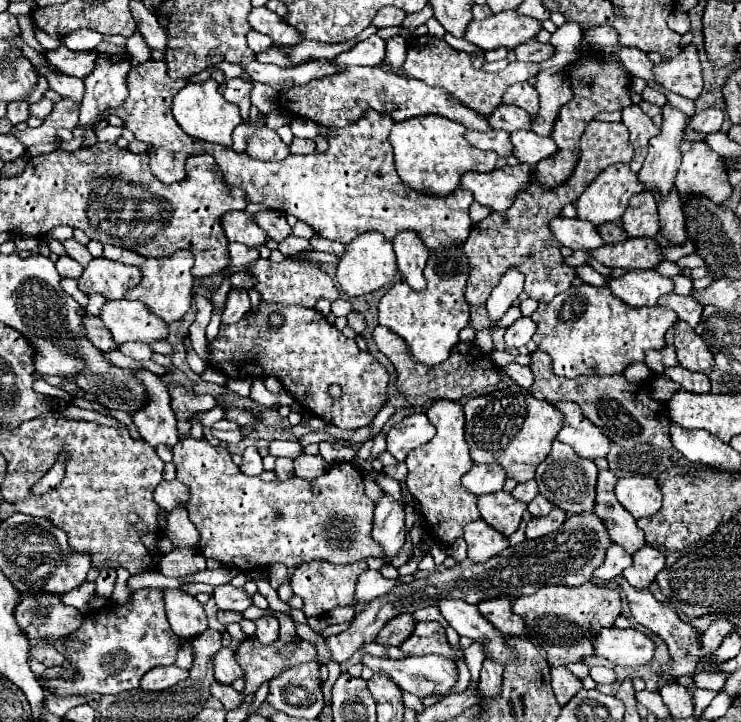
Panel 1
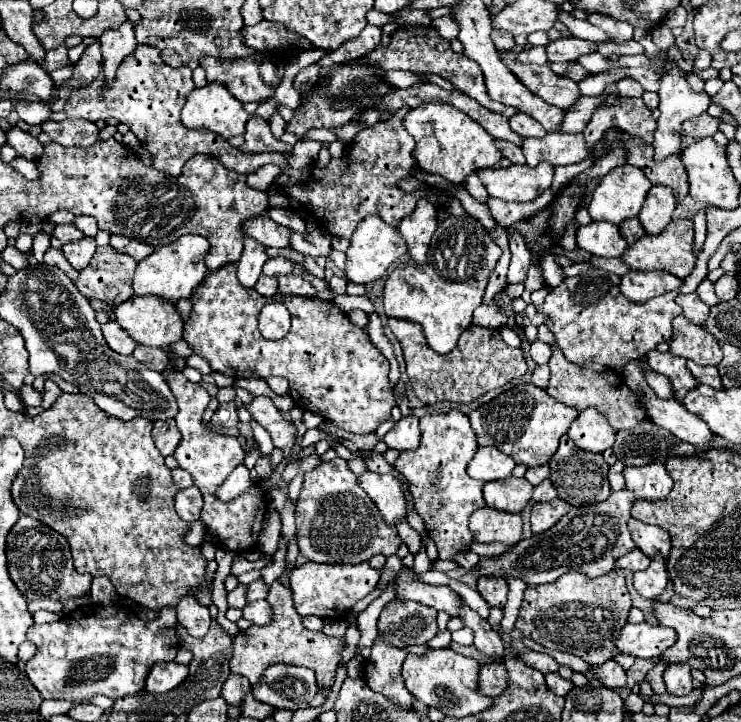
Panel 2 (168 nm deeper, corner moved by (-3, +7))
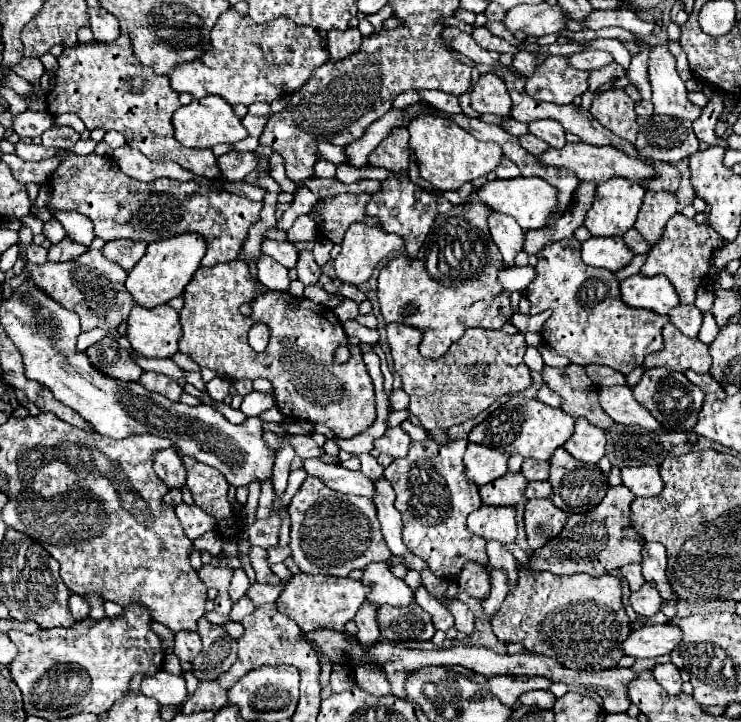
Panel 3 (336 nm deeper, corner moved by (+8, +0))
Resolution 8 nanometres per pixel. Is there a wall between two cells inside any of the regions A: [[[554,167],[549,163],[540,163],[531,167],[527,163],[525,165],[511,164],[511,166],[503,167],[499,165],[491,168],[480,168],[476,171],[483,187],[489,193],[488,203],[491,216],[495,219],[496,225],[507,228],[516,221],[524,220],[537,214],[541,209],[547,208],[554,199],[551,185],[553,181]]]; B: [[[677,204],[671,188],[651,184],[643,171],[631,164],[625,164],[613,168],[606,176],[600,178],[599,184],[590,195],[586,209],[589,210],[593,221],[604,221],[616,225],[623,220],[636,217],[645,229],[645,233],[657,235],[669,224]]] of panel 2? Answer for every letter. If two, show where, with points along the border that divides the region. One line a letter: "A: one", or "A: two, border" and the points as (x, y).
A: two, border (550, 187), (547, 187), (537, 197), (526, 202), (504, 201), (490, 197)
B: two, border (653, 185), (644, 197), (636, 217)

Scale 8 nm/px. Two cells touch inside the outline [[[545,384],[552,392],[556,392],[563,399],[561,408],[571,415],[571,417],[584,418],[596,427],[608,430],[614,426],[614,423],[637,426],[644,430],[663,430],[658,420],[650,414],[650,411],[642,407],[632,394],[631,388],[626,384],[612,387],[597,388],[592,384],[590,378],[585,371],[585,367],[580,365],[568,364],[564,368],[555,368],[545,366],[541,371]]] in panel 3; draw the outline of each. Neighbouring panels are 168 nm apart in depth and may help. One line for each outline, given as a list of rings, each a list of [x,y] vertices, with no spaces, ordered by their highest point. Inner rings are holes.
[[[573,364],[564,368],[545,366],[541,374],[548,388],[563,399],[561,408],[575,420],[582,417],[603,430],[614,426],[615,422],[600,407],[597,385],[592,384],[585,367]]]
[[[626,384],[598,388],[600,407],[616,423],[627,426],[637,426],[644,430],[663,430],[658,420],[650,411],[642,407]]]

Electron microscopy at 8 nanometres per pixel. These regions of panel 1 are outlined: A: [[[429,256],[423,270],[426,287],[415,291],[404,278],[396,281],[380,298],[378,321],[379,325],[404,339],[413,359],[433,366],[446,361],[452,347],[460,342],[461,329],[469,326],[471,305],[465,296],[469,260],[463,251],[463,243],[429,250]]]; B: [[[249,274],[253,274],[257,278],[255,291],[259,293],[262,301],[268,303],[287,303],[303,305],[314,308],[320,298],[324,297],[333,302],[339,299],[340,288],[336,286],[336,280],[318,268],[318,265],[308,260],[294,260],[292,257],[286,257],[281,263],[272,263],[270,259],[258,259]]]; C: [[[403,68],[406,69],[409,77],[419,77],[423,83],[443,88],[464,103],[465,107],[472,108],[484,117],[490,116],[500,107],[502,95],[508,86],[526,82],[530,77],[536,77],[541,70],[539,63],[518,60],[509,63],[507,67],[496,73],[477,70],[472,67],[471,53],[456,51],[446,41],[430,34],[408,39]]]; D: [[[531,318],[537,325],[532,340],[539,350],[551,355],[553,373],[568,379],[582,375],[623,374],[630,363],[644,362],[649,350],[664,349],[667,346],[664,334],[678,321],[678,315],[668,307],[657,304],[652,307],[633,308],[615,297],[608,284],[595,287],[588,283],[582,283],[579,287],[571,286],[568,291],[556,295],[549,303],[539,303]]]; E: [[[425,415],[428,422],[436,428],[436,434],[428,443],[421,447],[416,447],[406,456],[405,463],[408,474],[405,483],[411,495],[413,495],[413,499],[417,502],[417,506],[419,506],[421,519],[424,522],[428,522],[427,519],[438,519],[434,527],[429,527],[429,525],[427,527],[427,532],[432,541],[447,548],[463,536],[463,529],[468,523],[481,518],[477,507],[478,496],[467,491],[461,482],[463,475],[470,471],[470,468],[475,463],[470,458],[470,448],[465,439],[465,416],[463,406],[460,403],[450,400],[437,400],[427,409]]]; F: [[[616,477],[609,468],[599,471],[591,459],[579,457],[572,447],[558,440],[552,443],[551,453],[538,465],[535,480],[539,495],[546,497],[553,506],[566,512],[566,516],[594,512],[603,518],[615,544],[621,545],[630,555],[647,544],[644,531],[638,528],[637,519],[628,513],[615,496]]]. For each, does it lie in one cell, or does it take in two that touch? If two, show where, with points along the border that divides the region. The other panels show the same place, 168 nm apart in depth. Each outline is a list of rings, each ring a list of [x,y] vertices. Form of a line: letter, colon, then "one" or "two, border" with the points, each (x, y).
A: one
B: one
C: one
D: one
E: one
F: two, border (599, 471), (596, 478), (593, 511)

